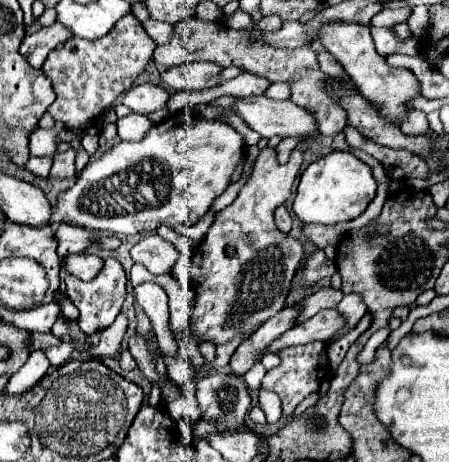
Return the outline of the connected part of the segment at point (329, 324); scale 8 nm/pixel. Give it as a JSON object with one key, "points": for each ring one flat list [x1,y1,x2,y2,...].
{"points":[[323,309,317,315,313,315,311,319,299,323,297,327,289,329,281,337,277,337,265,349,265,353,279,353,281,349,305,345,305,343,313,343,313,341,329,341,343,325,345,325,345,321,337,309]]}

